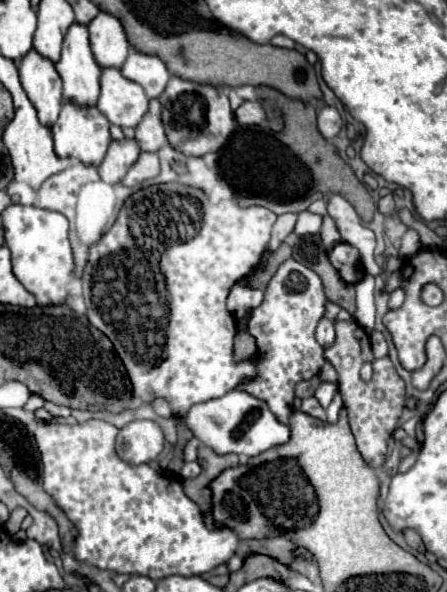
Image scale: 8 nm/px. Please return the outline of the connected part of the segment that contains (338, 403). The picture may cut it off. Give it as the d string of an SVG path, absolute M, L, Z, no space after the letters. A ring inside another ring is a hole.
M339 393L335 394L332 402L327 407L327 423L336 423L339 417L339 412L343 408L343 400L341 398L341 395Z

